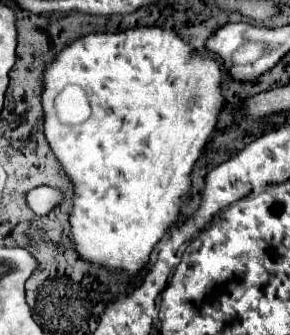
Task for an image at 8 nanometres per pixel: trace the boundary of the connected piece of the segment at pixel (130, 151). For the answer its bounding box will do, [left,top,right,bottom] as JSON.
[41,27,223,283]

